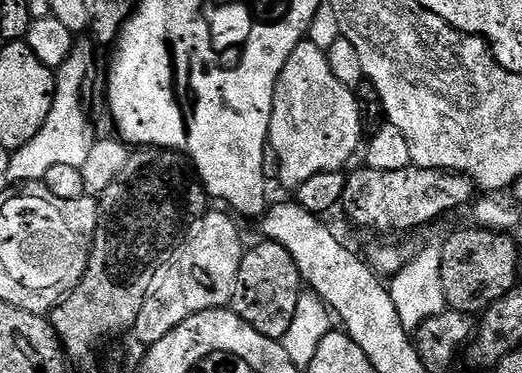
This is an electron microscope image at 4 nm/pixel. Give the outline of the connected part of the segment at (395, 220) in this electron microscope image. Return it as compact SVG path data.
M359 166L354 173L351 171L347 175L340 208L350 215L352 223L362 228L371 228L374 232L410 232L440 219L445 212L465 209L475 196L476 185L463 172L413 166L404 170Z

